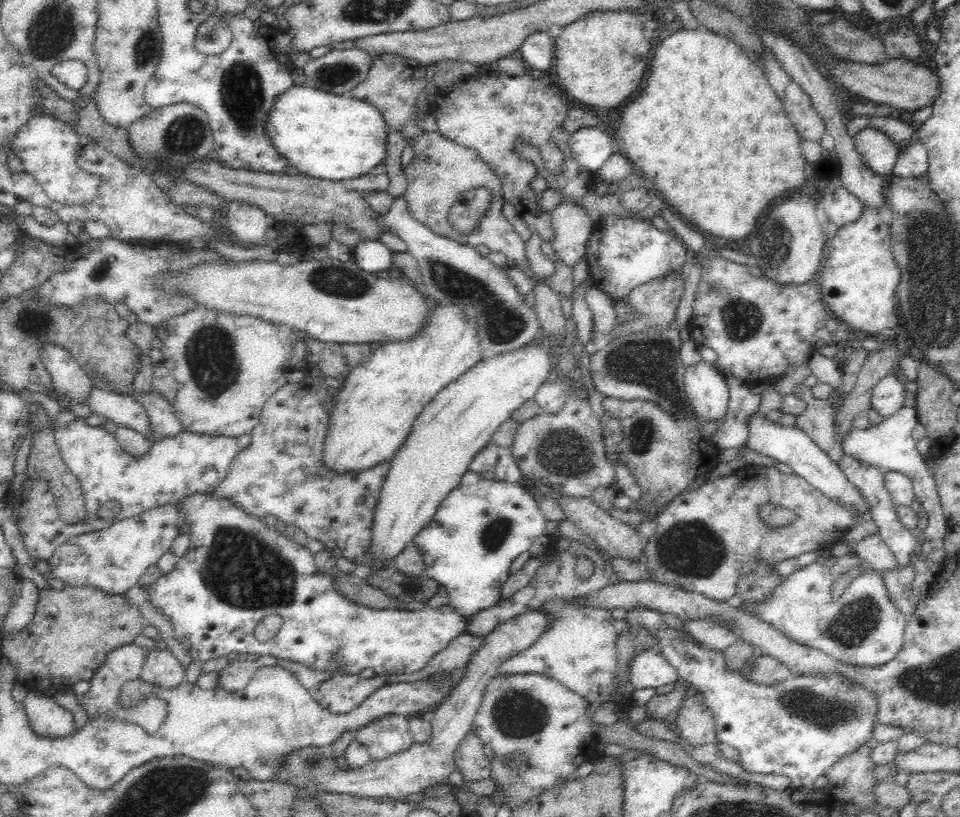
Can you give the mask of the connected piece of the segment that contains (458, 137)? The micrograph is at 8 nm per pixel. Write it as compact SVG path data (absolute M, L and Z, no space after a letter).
M480 76L463 79L448 90L439 90L432 98L429 113L438 124L437 133L460 146L476 151L503 183L503 198L513 204L518 217L537 232L544 241L552 240L550 213L540 212L537 206L541 194L534 194L528 182L535 178L536 166L522 158L517 160L512 151L514 141L521 136L528 144L540 149L543 167L551 175L563 176L563 164L568 156L556 144L556 126L567 116L566 102L562 94L556 94L549 86L531 76Z

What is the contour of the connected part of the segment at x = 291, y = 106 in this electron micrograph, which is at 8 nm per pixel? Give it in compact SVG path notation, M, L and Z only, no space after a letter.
M294 85L276 96L264 124L264 133L272 141L280 157L284 157L288 165L298 173L347 183L361 175L370 174L378 164L384 162L388 130L380 112L364 100L344 98L306 85Z

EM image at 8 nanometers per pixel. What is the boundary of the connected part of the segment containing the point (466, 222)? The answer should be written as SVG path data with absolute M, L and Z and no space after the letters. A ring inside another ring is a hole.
M477 188L463 192L454 201L450 212L451 225L460 232L472 232L487 212L490 193L486 188Z

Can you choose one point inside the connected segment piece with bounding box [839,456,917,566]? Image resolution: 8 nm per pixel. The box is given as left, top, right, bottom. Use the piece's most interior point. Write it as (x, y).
(870, 481)

